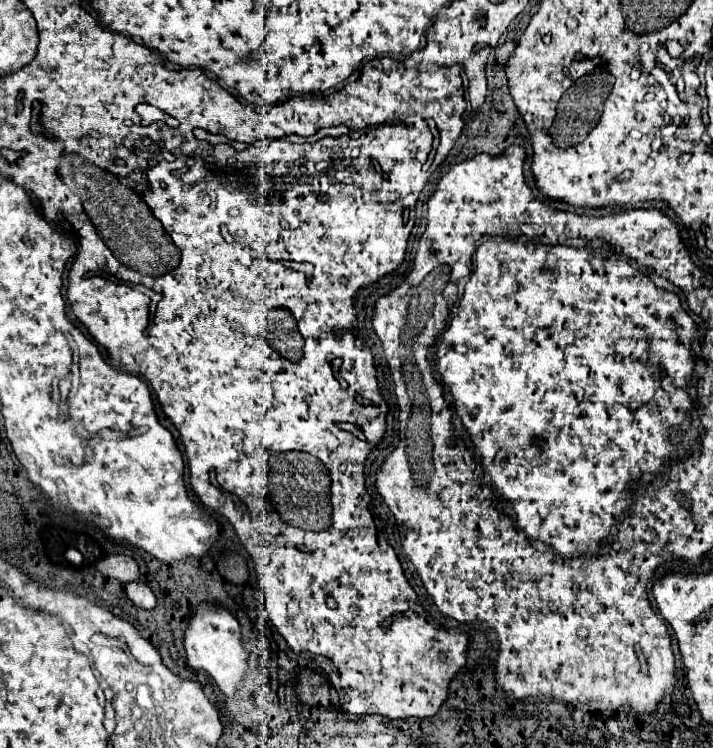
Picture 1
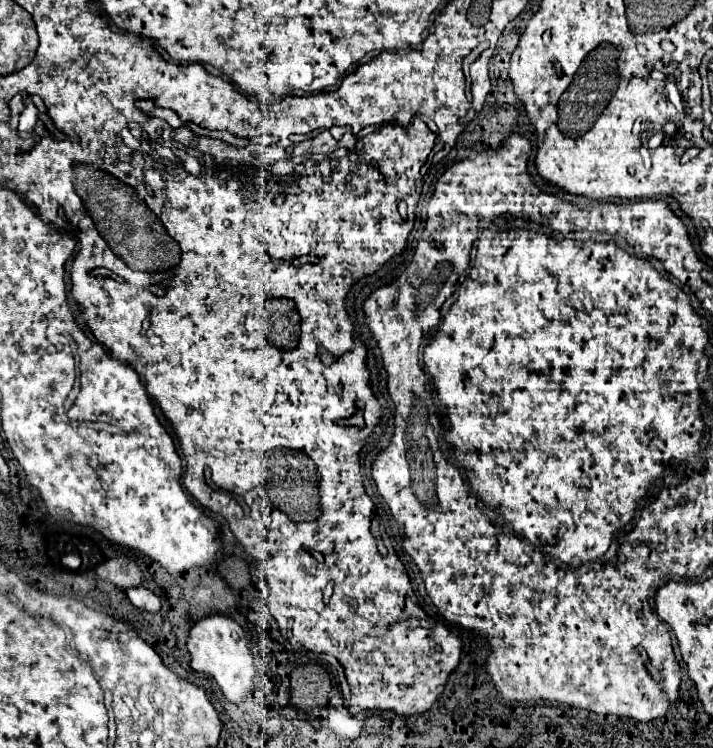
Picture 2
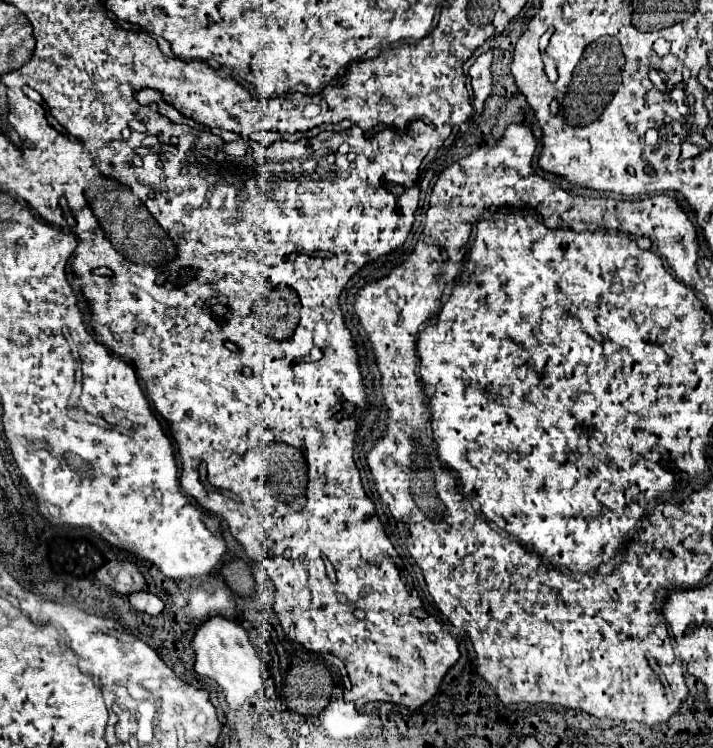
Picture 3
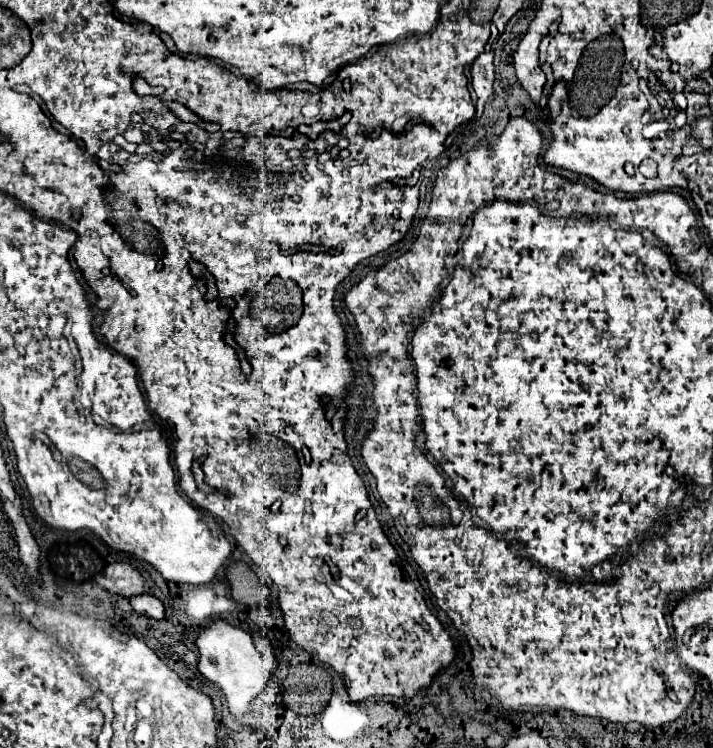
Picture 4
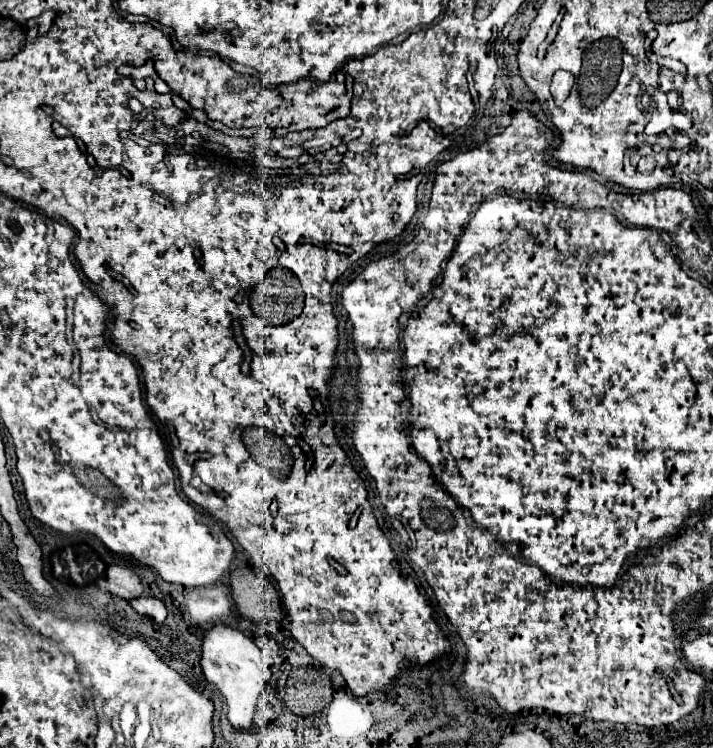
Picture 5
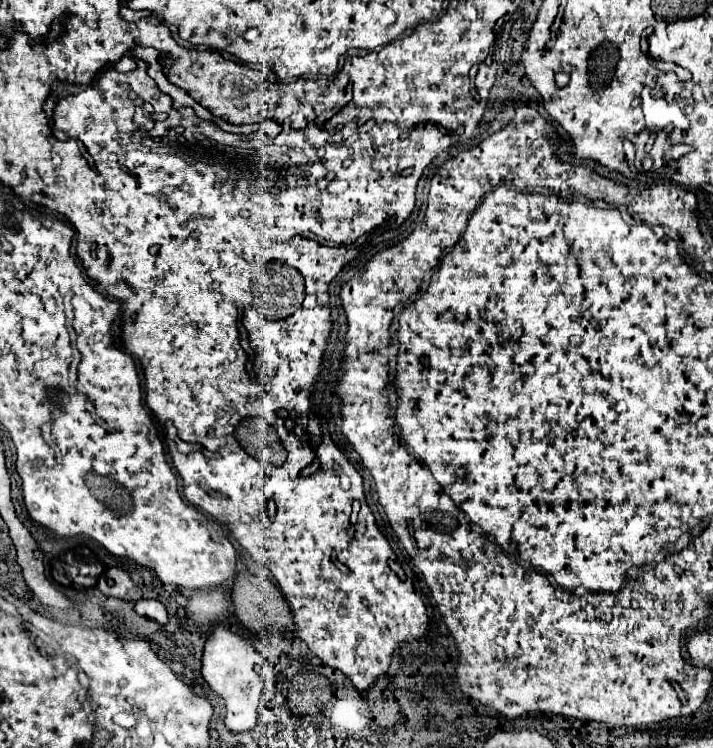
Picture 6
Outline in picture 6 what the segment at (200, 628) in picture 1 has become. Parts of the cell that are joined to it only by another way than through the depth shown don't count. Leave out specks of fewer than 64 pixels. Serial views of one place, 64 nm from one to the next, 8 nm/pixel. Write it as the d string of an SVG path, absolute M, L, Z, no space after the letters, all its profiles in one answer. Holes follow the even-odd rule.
M216 628L214 634L206 640L204 656L202 656L202 676L208 682L208 686L224 698L226 704L226 718L224 724L232 732L244 732L252 730L256 726L258 718L258 704L260 704L260 692L264 688L264 682L260 674L256 672L262 666L262 656L240 636L232 634L226 628ZM250 682L250 690L242 690L242 684Z

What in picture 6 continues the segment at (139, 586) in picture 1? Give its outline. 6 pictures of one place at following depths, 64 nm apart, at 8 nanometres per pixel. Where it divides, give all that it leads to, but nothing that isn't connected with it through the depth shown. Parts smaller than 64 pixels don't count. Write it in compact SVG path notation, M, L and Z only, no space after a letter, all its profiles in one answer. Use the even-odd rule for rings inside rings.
M138 600L134 610L140 614L140 616L146 616L150 620L156 620L158 624L166 624L168 622L168 616L166 616L166 608L158 602L158 600Z

